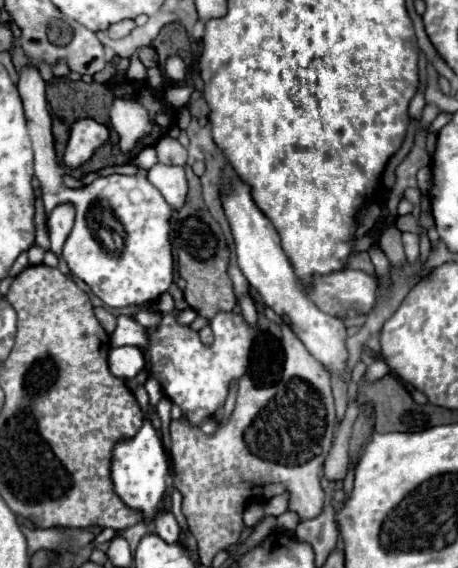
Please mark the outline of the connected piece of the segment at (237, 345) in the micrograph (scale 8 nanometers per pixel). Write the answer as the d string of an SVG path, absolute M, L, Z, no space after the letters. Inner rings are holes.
M221 312L211 322L215 340L207 348L201 344L199 334L189 326L177 324L171 314L163 314L161 326L149 332L149 370L159 380L163 392L171 402L179 404L185 418L199 426L205 418L211 418L219 406L223 406L229 382L239 380L249 364L249 350L253 334L257 332L251 326L245 326L245 320L235 312Z

